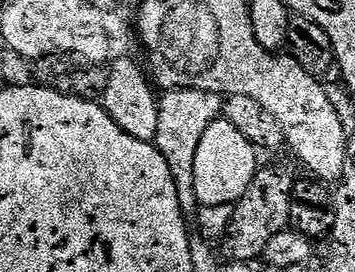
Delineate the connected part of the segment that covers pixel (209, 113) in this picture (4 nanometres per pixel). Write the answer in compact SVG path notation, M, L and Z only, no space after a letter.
M178 89L177 91L164 91L158 99L158 133L154 140L156 148L166 157L166 165L170 165L170 173L174 185L178 189L178 201L185 216L195 216L198 202L194 185L194 159L197 156L199 141L203 133L210 128L212 122L219 120L223 110L221 96L209 91L198 89Z

